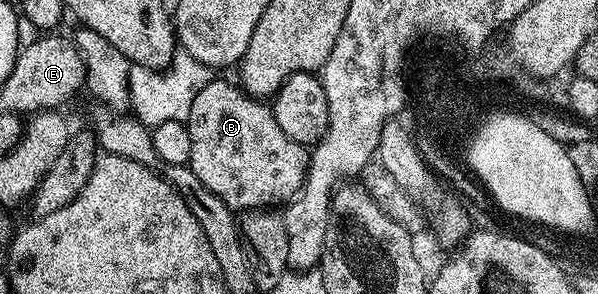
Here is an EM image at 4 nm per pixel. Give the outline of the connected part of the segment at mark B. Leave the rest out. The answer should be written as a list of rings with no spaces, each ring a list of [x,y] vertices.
[[[208,81],[190,106],[186,124],[190,131],[188,165],[232,210],[280,207],[299,193],[308,174],[309,150],[290,139],[278,127],[271,108],[249,97],[239,84]]]

